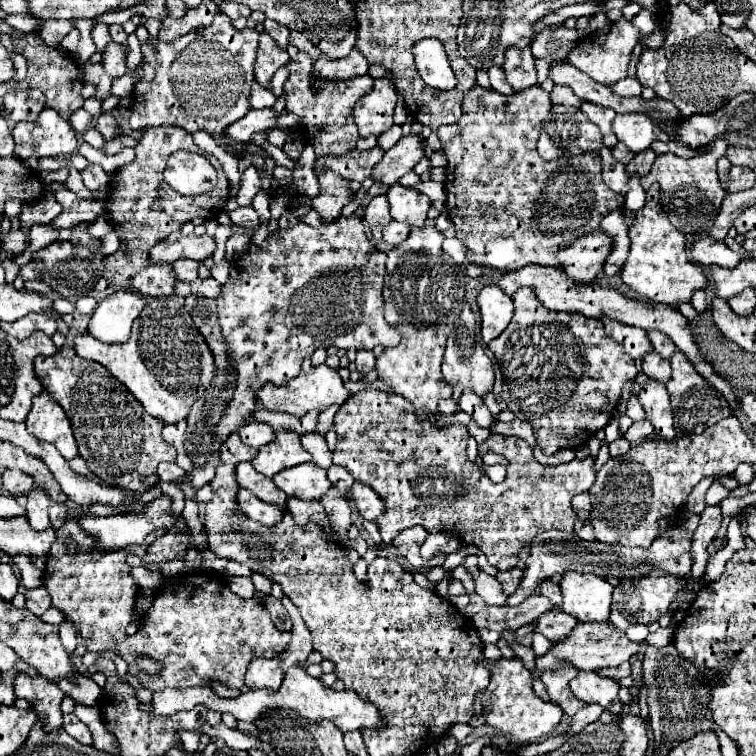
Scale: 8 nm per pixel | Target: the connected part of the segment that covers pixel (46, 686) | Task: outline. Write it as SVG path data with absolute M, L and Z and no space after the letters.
M21 671L15 679L13 679L13 689L17 697L27 699L29 703L33 703L33 709L37 711L37 715L45 715L47 729L59 729L61 727L61 701L65 697L65 693L49 679L45 677L29 677L29 673Z

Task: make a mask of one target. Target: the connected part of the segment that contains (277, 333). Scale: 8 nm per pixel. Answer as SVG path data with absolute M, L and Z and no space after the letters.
M341 215L341 217L335 219L333 223L321 225L321 227L309 227L307 223L299 221L295 227L291 227L291 229L279 229L279 231L275 231L270 234L270 236L269 241L275 241L275 239L277 239L279 243L263 243L261 247L249 245L249 249L247 249L239 259L233 261L231 273L229 273L229 281L227 281L225 285L221 285L221 293L219 293L219 299L217 299L217 303L219 303L219 305L217 305L217 309L219 309L219 323L221 323L223 335L225 335L225 339L227 339L229 361L231 361L231 365L237 369L237 385L235 385L235 389L233 389L233 401L227 405L225 415L221 417L221 421L219 421L219 425L217 425L215 441L213 441L213 453L209 455L209 463L207 463L205 467L195 465L195 469L193 469L191 483L193 483L195 489L199 489L199 487L203 487L205 483L211 483L211 481L213 481L213 477L215 477L215 467L217 467L217 463L219 463L219 447L221 447L223 441L235 431L235 427L245 425L247 419L251 417L251 413L257 409L257 397L255 397L255 393L263 387L263 383L267 383L267 381L273 381L275 385L287 383L289 379L293 379L293 377L299 373L301 361L303 361L305 357L313 355L313 351L319 349L319 347L325 347L325 349L329 349L329 347L337 347L337 349L349 349L349 347L353 347L353 349L373 349L375 345L395 347L395 345L399 343L399 339L401 339L399 331L397 331L395 327L391 327L391 325L385 321L385 317L383 317L383 295L381 295L381 291L383 291L383 277L385 277L385 259L387 259L387 255L381 253L381 251L371 243L371 239L369 239L369 235L367 235L367 231L365 231L363 219L359 219L357 215L349 215L349 217L343 217L343 215Z

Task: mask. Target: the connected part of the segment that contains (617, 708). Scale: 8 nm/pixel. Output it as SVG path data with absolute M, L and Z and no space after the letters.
M579 671L569 683L573 695L583 703L597 703L609 713L621 713L623 703L619 701L619 683L609 677L601 677L595 671Z

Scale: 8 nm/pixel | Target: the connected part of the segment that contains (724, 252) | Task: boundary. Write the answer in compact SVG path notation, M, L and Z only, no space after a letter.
M703 237L695 243L693 247L693 261L697 265L709 267L709 265L721 265L725 269L733 269L737 267L737 263L741 261L741 255L731 251L723 241L717 241L713 237Z

